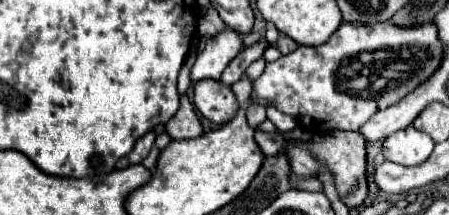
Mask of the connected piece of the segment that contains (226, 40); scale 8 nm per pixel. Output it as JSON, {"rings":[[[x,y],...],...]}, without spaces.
{"rings":[[[223,29],[215,37],[211,37],[203,52],[197,55],[197,61],[191,69],[191,79],[219,79],[229,61],[241,51],[243,41],[241,35],[233,29]]]}

